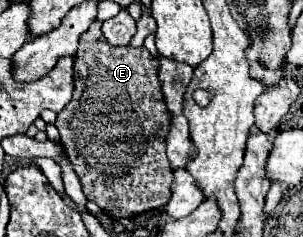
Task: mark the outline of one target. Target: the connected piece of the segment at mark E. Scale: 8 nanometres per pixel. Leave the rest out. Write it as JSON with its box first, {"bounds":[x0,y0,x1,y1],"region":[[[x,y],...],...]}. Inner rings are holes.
{"bounds":[55,20,173,218],"region":[[[95,20],[87,32],[81,34],[79,40],[79,50],[75,54],[75,90],[73,90],[73,100],[65,106],[63,112],[59,112],[57,122],[55,122],[59,134],[61,134],[61,146],[75,170],[75,174],[79,176],[81,184],[83,184],[83,194],[87,196],[87,200],[93,200],[97,206],[109,210],[115,218],[131,218],[155,208],[163,208],[169,198],[171,198],[171,184],[173,184],[173,172],[169,168],[169,160],[165,154],[165,136],[169,134],[169,126],[171,126],[171,112],[165,106],[165,98],[161,92],[161,82],[157,78],[157,62],[155,58],[149,54],[147,48],[133,48],[133,46],[125,46],[125,48],[113,48],[109,44],[105,44],[105,38],[101,36],[101,22]]]}

